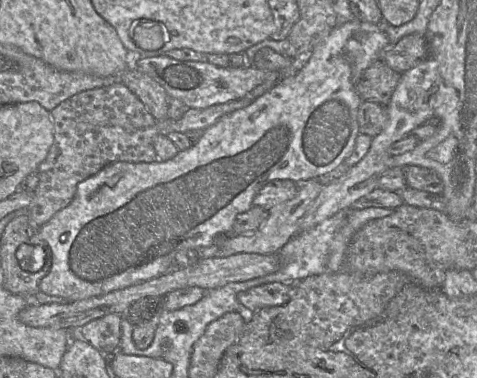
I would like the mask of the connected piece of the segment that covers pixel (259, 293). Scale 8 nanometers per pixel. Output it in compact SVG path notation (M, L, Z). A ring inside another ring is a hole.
M267 283L237 294L238 302L250 312L264 307L281 306L288 302L292 285Z

